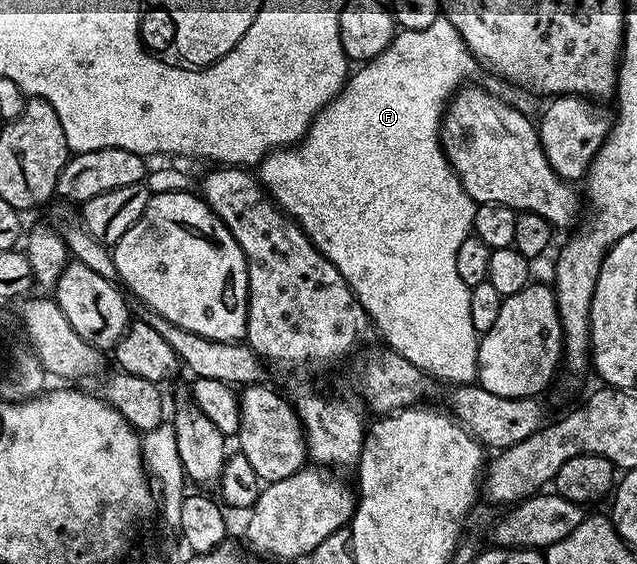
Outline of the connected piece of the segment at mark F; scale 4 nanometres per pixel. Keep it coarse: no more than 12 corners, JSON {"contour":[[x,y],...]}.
{"contour":[[400,30],[257,178],[388,348],[476,382],[443,113],[477,72]]}

